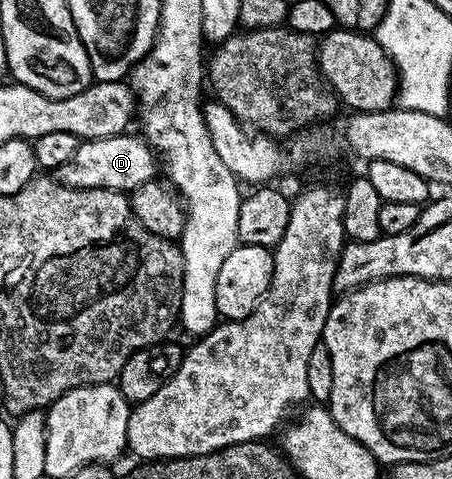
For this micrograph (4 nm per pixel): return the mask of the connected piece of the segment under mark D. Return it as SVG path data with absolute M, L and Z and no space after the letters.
M126 131L107 139L81 141L75 155L71 155L71 159L67 159L67 163L63 163L63 167L56 169L57 180L67 187L75 187L76 189L119 189L122 191L135 190L143 183L154 180L159 173L158 154L144 136L132 137L131 134L132 132Z

